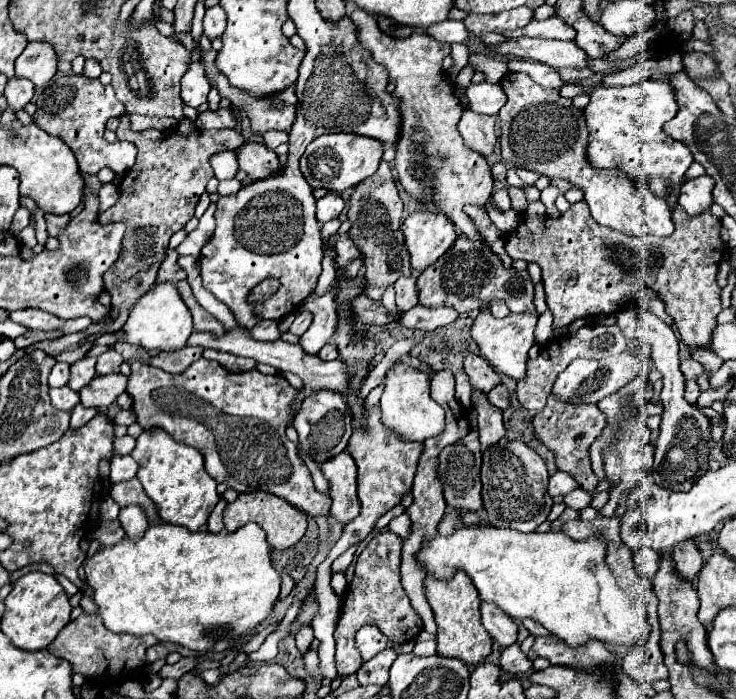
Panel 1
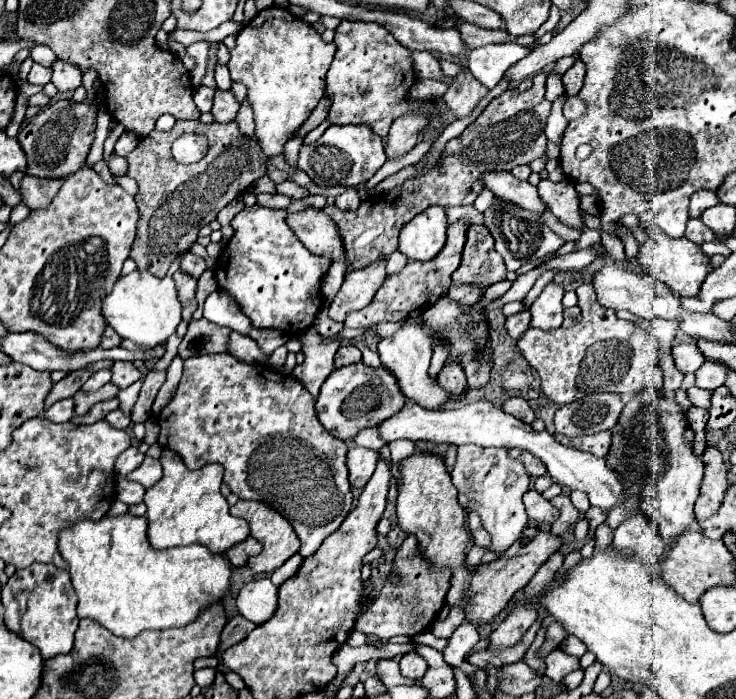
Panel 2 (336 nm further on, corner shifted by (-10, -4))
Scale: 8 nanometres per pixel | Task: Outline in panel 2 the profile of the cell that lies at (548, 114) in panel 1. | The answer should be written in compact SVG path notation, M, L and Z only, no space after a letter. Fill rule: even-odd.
M650 228L650 230L644 230L644 232L646 232L648 240L644 244L640 244L640 250L638 250L638 256L636 256L638 264L644 270L648 270L654 278L668 284L668 288L674 290L676 294L694 296L698 292L700 284L704 282L706 274L712 270L708 266L708 256L704 256L700 246L690 242L686 236L670 238L670 236L664 236L664 232L660 232L660 228ZM704 260L706 260L706 266L704 266Z

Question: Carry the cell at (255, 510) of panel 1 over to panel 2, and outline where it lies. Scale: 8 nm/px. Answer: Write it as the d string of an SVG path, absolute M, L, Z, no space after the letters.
M238 500L232 508L230 508L232 516L244 518L250 524L250 536L254 536L260 544L262 544L262 552L258 556L254 556L252 560L248 560L248 566L262 574L262 572L274 572L276 568L280 568L292 554L298 552L300 548L300 540L294 532L294 528L290 526L290 522L278 514L274 508L266 506L264 502L250 502L250 500Z

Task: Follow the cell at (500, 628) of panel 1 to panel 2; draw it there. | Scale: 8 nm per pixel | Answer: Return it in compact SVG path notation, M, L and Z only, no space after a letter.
M466 444L458 446L456 466L450 476L458 490L458 500L480 514L484 528L492 536L488 550L496 556L502 556L514 542L520 540L528 524L522 494L528 490L530 476L526 474L524 466L516 460L510 460L506 448L482 448L476 444Z

